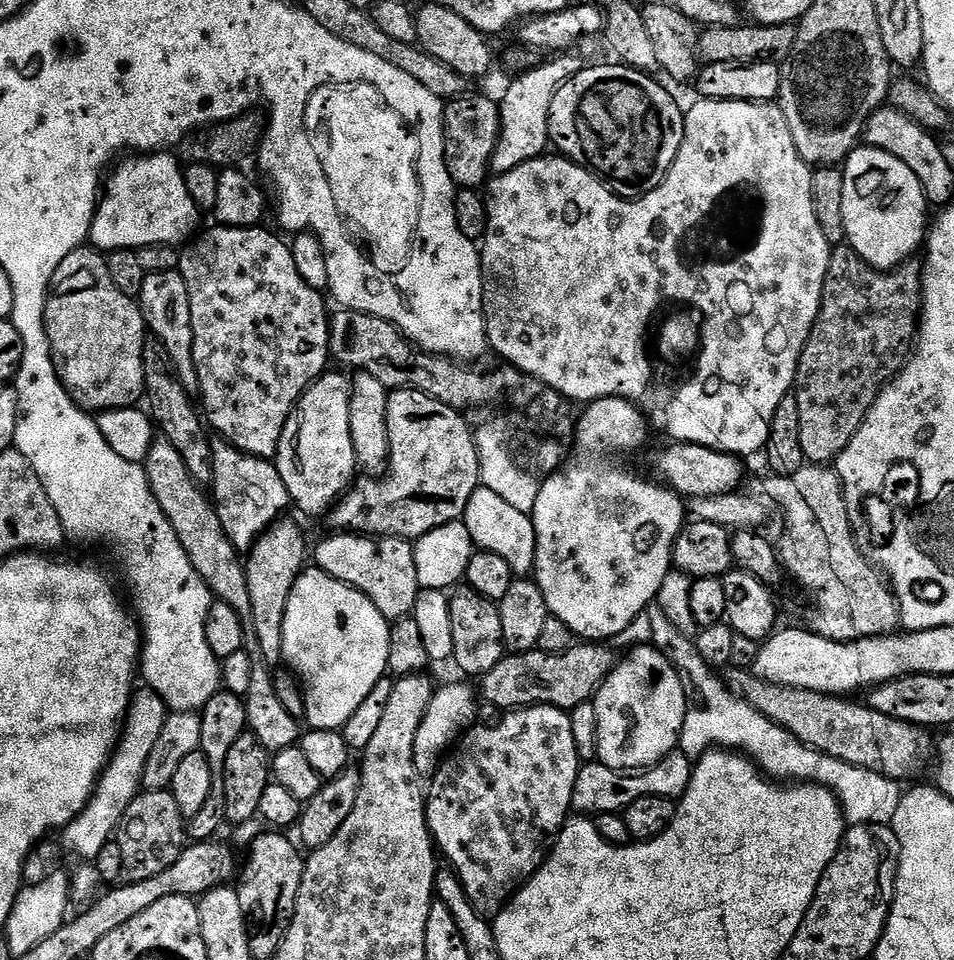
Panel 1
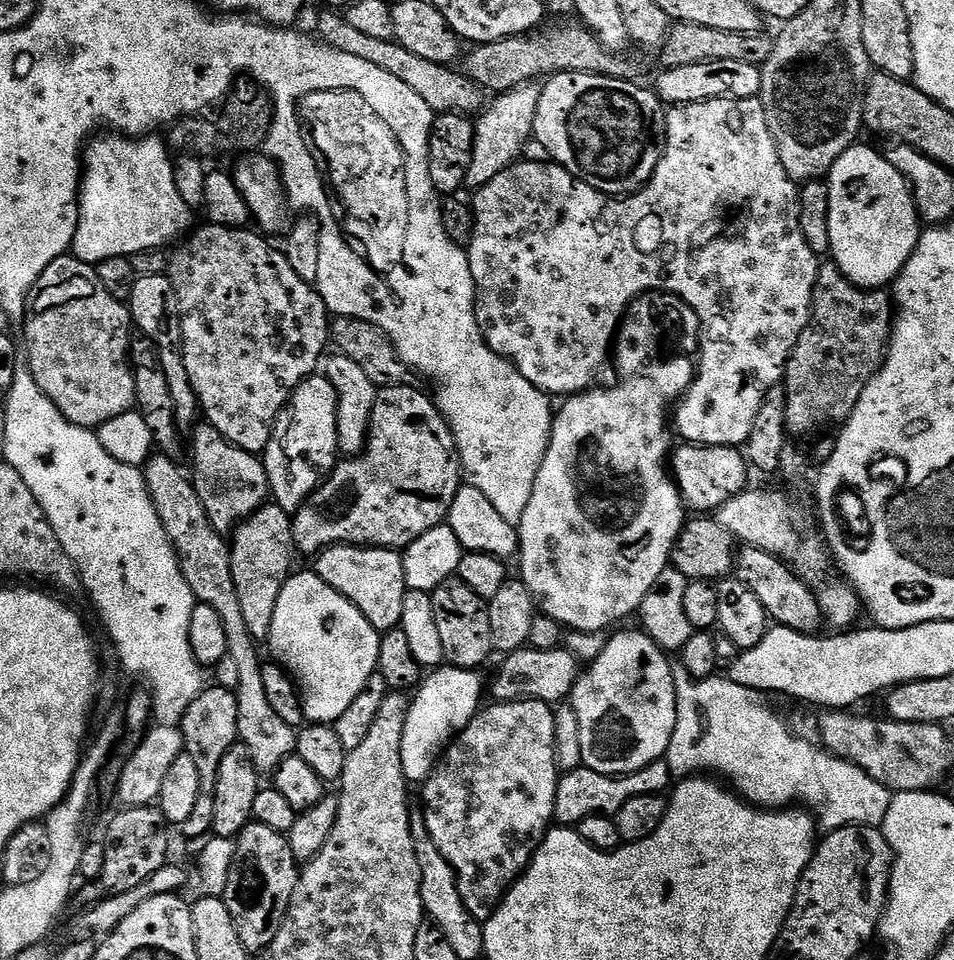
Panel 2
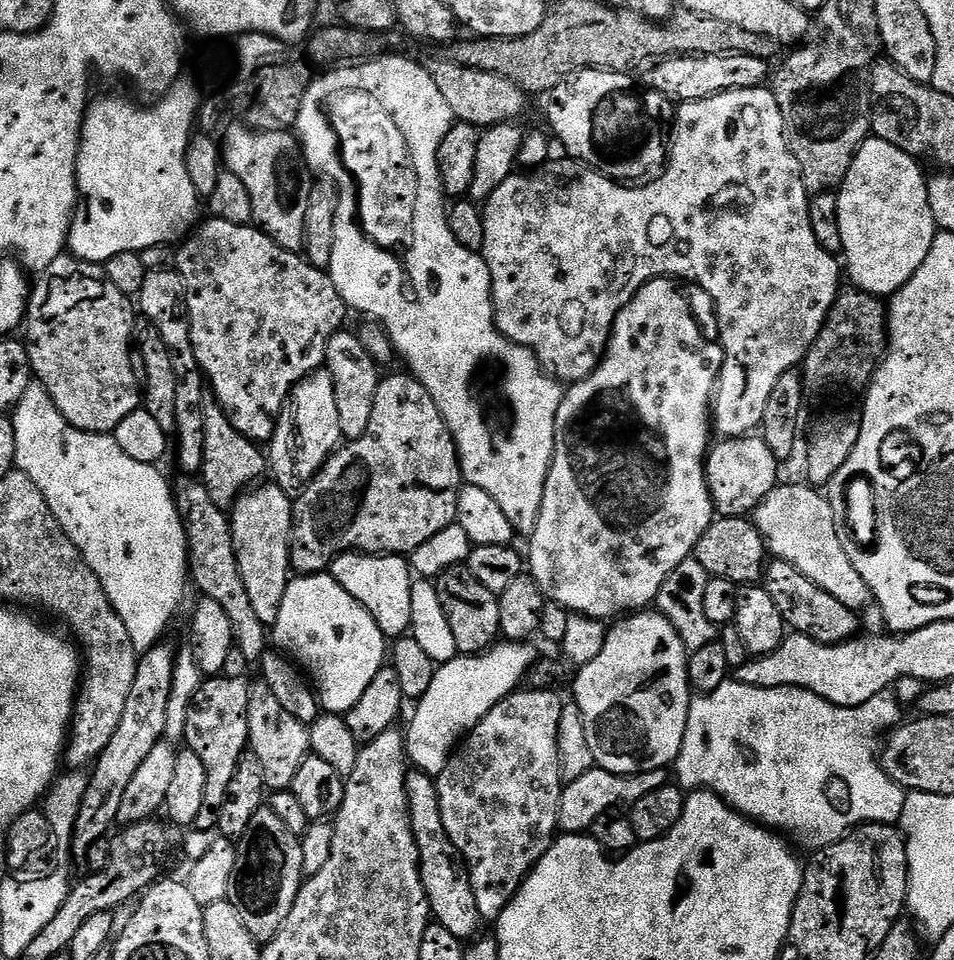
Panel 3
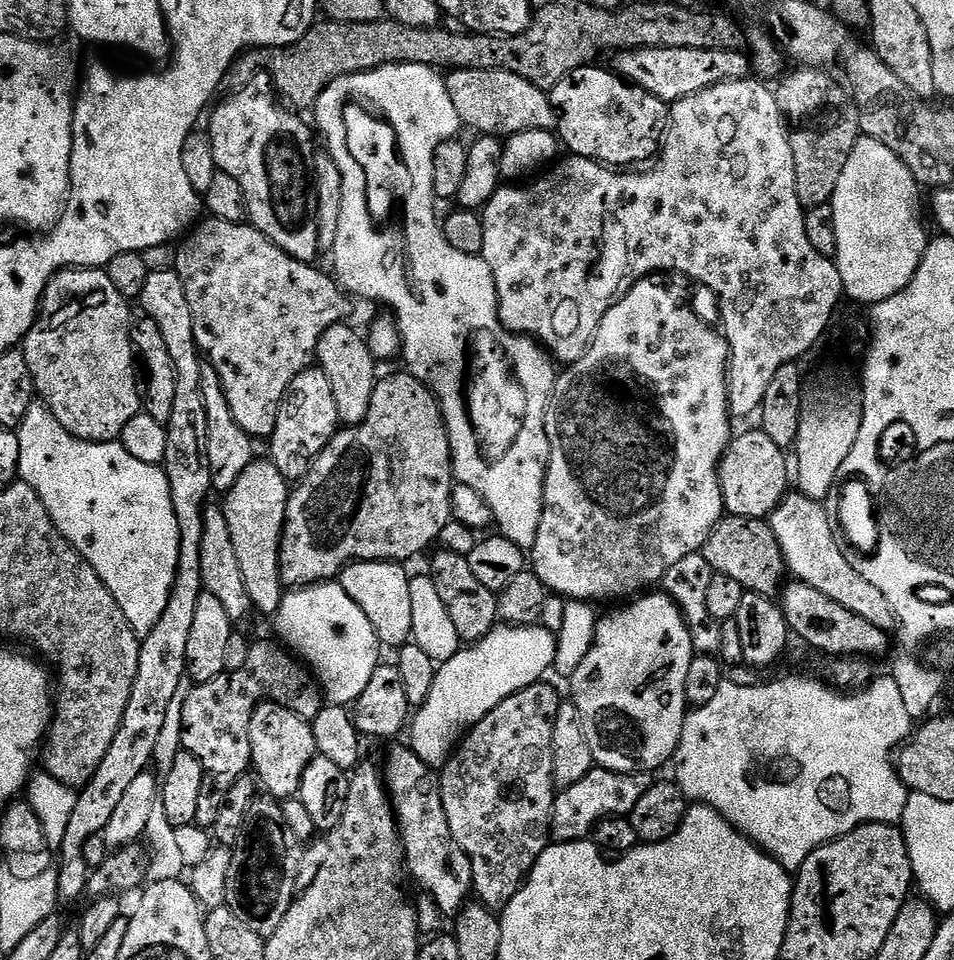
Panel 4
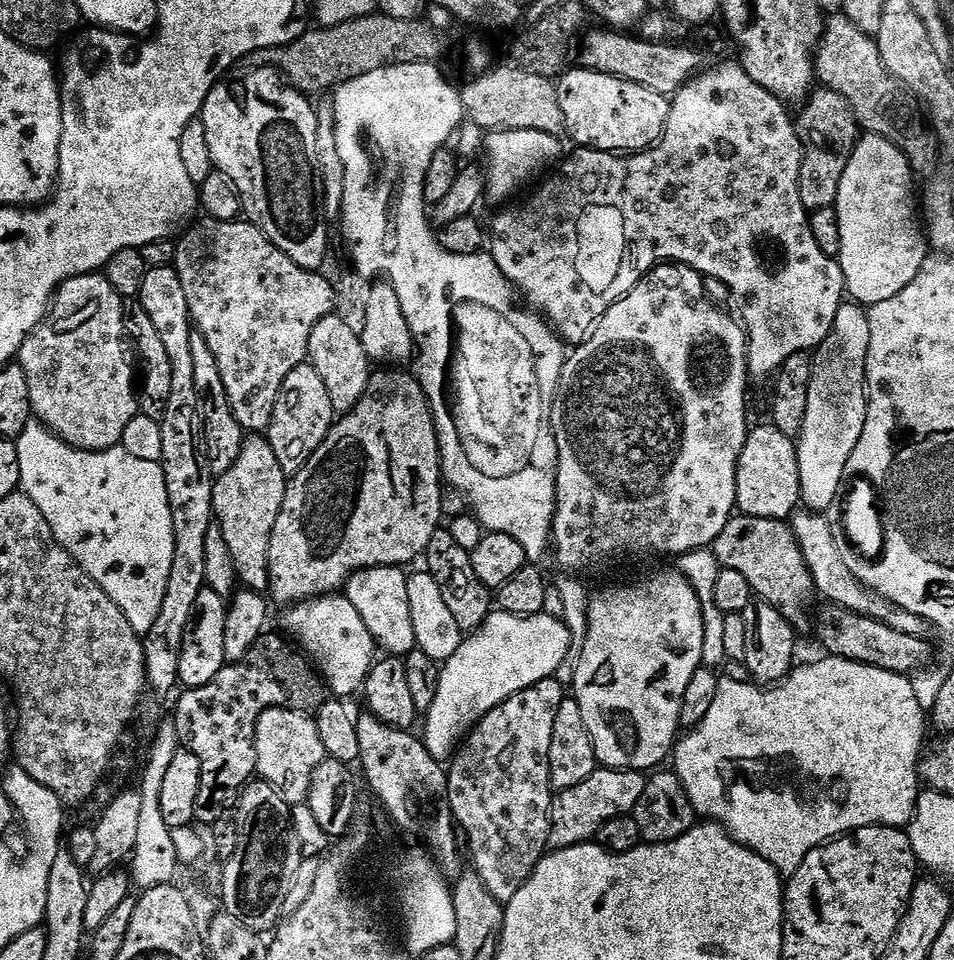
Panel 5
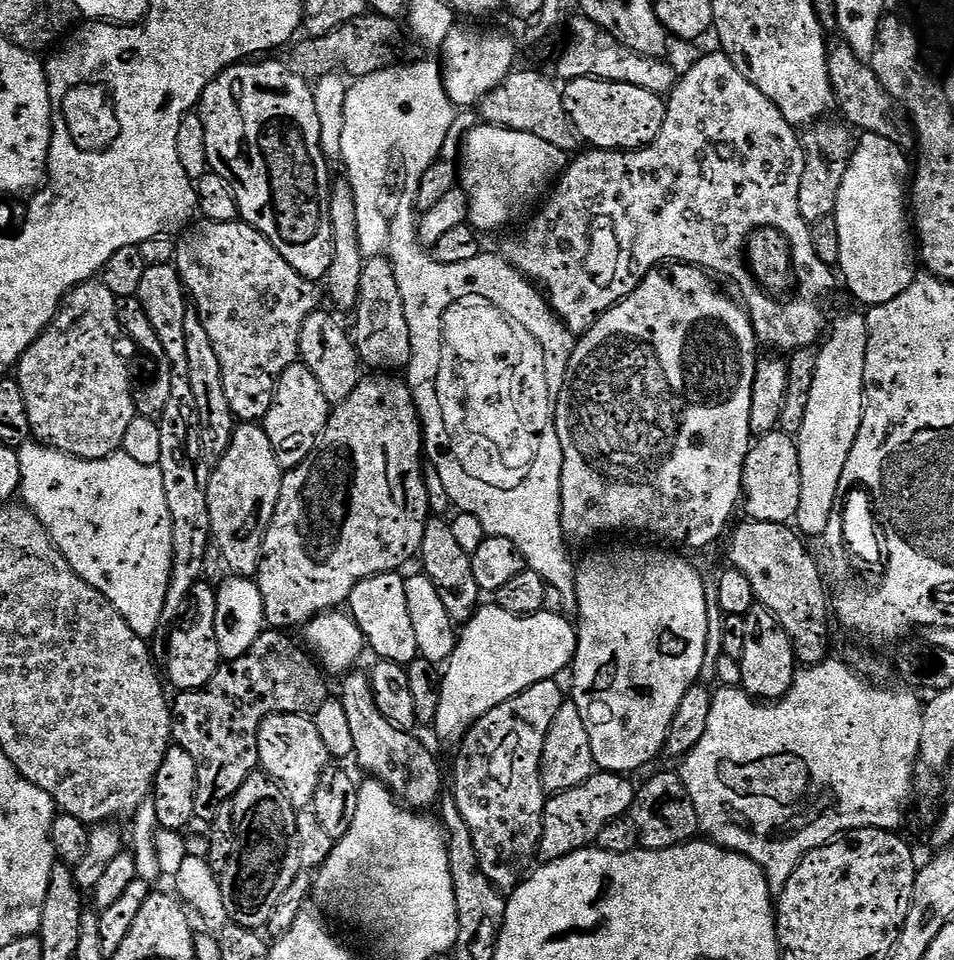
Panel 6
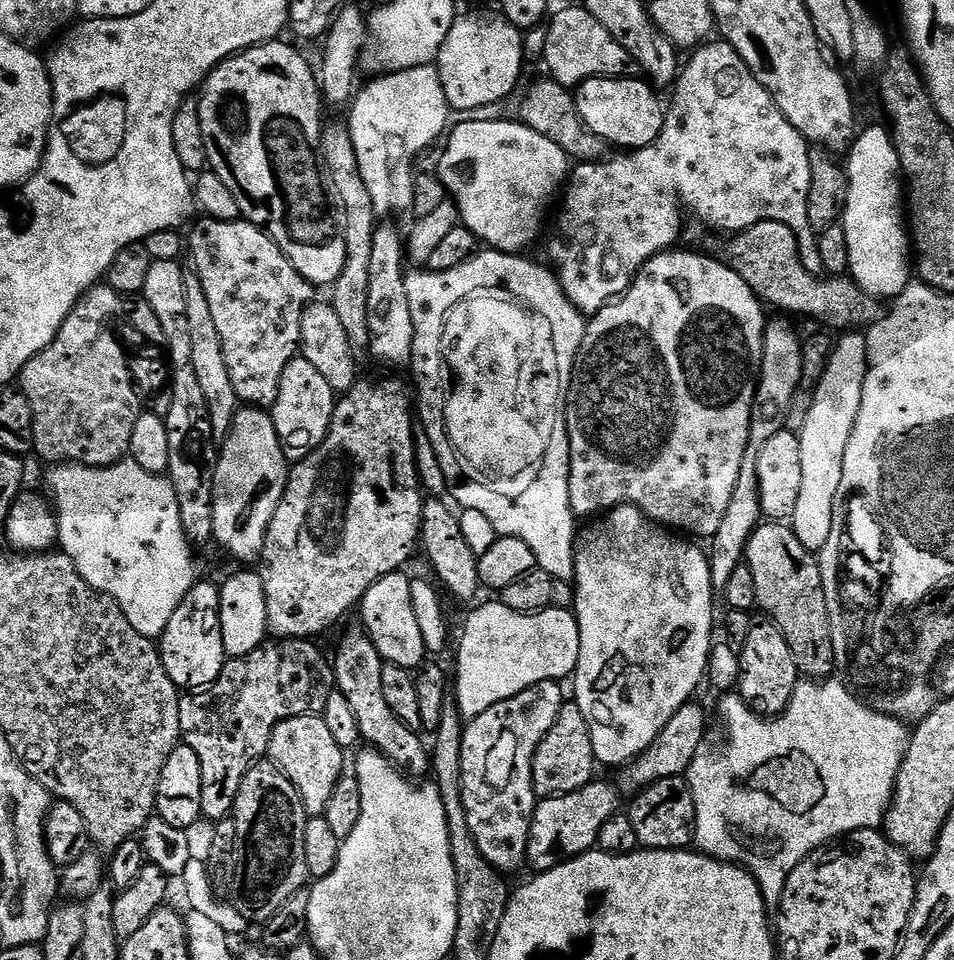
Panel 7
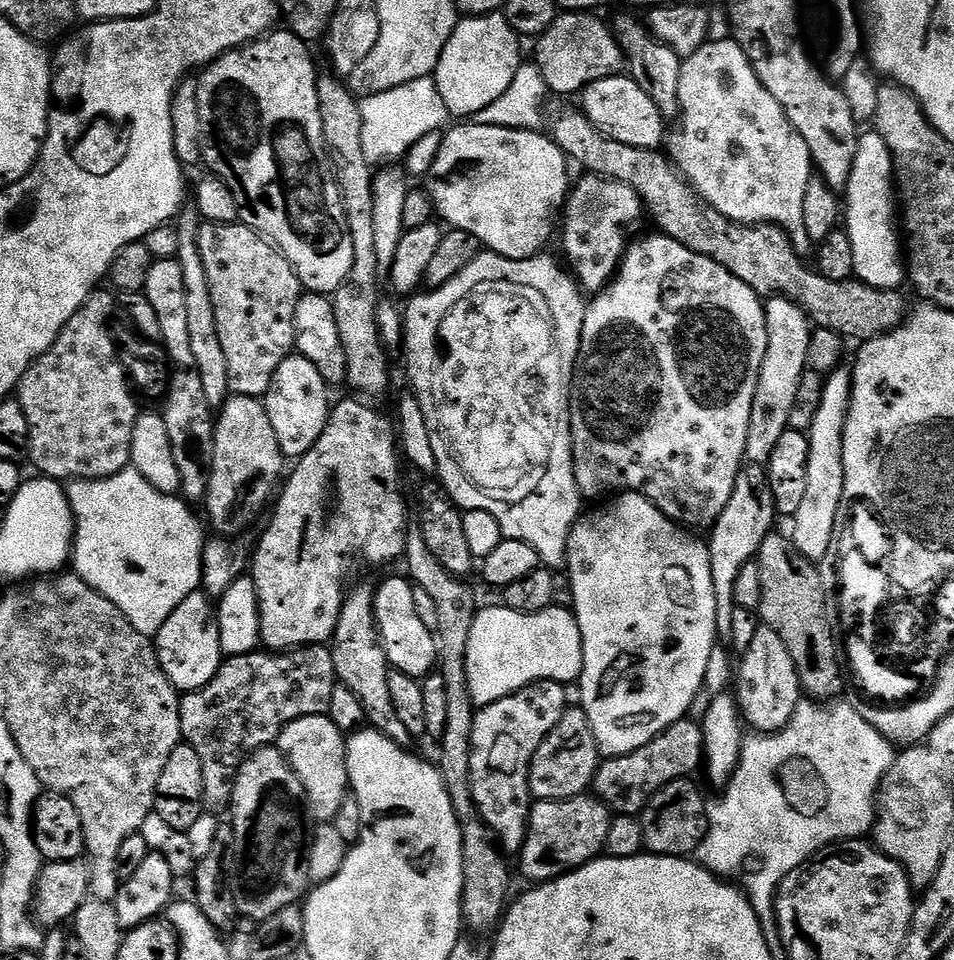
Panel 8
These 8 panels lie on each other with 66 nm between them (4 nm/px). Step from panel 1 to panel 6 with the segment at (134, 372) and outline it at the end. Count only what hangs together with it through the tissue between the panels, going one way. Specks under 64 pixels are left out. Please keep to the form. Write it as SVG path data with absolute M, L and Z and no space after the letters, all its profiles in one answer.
M103 282L79 284L64 297L59 312L39 338L22 354L14 369L14 379L22 386L26 414L30 414L32 436L47 448L57 448L83 460L101 460L121 451L126 429L136 417L136 396L128 368L116 349L112 331L117 331L117 296L106 290Z

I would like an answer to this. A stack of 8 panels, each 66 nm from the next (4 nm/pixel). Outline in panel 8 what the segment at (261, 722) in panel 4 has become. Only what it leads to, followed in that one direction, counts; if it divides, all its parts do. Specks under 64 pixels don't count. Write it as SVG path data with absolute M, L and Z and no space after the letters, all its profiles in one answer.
M327 714L303 716L290 722L280 731L280 753L288 759L289 766L298 774L304 787L306 816L316 824L331 824L338 810L349 797L348 742L346 734Z

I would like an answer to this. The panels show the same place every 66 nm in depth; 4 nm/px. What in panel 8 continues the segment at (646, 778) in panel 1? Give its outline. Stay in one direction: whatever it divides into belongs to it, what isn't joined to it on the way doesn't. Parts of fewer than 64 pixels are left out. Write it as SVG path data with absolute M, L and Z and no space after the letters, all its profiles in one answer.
M592 794L569 800L536 800L528 819L528 833L518 854L525 878L532 880L528 882L556 880L597 859L604 852L606 833L613 819L610 809Z

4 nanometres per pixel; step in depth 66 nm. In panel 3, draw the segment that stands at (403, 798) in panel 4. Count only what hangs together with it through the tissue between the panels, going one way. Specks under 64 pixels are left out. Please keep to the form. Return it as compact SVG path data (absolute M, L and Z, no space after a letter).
M412 770L405 775L404 789L408 799L408 821L412 827L414 842L420 855L420 877L428 895L428 906L435 923L441 924L454 938L468 942L477 935L482 927L478 906L474 902L468 873L462 857L442 826L442 810L438 806L438 790L435 779L429 773Z

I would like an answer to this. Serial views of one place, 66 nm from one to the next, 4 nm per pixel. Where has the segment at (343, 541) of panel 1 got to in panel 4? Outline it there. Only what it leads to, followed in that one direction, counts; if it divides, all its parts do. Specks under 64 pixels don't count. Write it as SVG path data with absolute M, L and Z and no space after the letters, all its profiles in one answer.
M358 560L349 564L338 577L338 582L354 602L370 618L374 634L385 649L399 650L412 640L414 614L410 607L410 572L405 565L390 560Z

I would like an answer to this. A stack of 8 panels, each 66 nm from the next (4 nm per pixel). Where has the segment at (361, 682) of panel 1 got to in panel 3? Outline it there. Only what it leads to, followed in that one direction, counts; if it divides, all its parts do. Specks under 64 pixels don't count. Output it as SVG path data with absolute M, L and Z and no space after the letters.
M317 574L314 576L297 575L295 578L289 579L286 586L286 594L282 594L282 610L278 610L278 618L276 623L271 625L270 636L276 639L275 647L281 653L287 654L303 671L306 673L307 679L314 685L314 691L318 697L318 703L325 713L328 714L347 714L354 706L354 702L358 702L358 698L362 698L366 686L370 686L370 682L374 682L374 674L378 674L378 670L385 667L386 664L386 638L382 634L382 630L378 626L378 622L374 622L374 618L359 604L354 598L350 598L350 594L346 594L346 590L342 590L342 586L338 586L338 582L334 582L331 574Z

